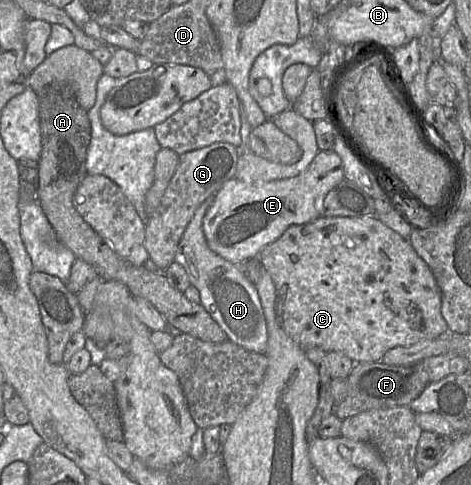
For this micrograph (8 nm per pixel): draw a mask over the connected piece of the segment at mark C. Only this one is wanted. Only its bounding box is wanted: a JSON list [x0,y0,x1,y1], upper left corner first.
[258,215,450,363]

